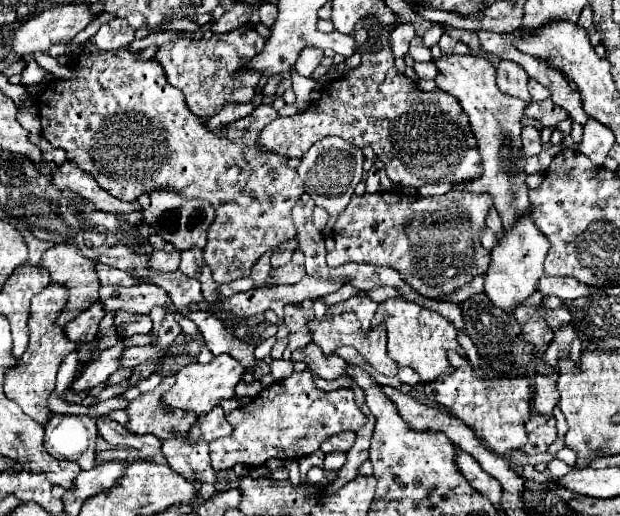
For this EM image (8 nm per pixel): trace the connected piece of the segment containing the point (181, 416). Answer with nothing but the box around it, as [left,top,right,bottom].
[127,376,197,440]

